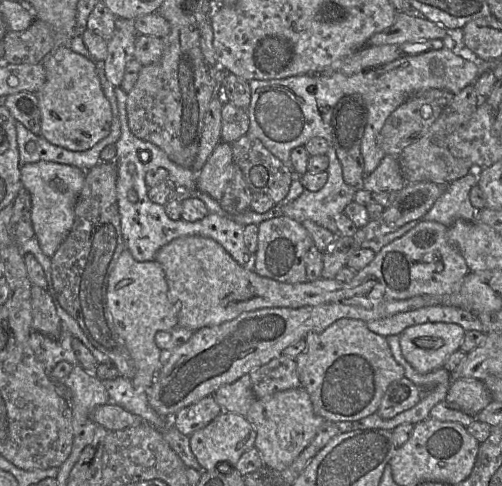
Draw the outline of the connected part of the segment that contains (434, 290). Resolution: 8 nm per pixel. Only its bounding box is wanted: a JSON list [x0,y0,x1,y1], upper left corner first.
[155,220,469,332]

